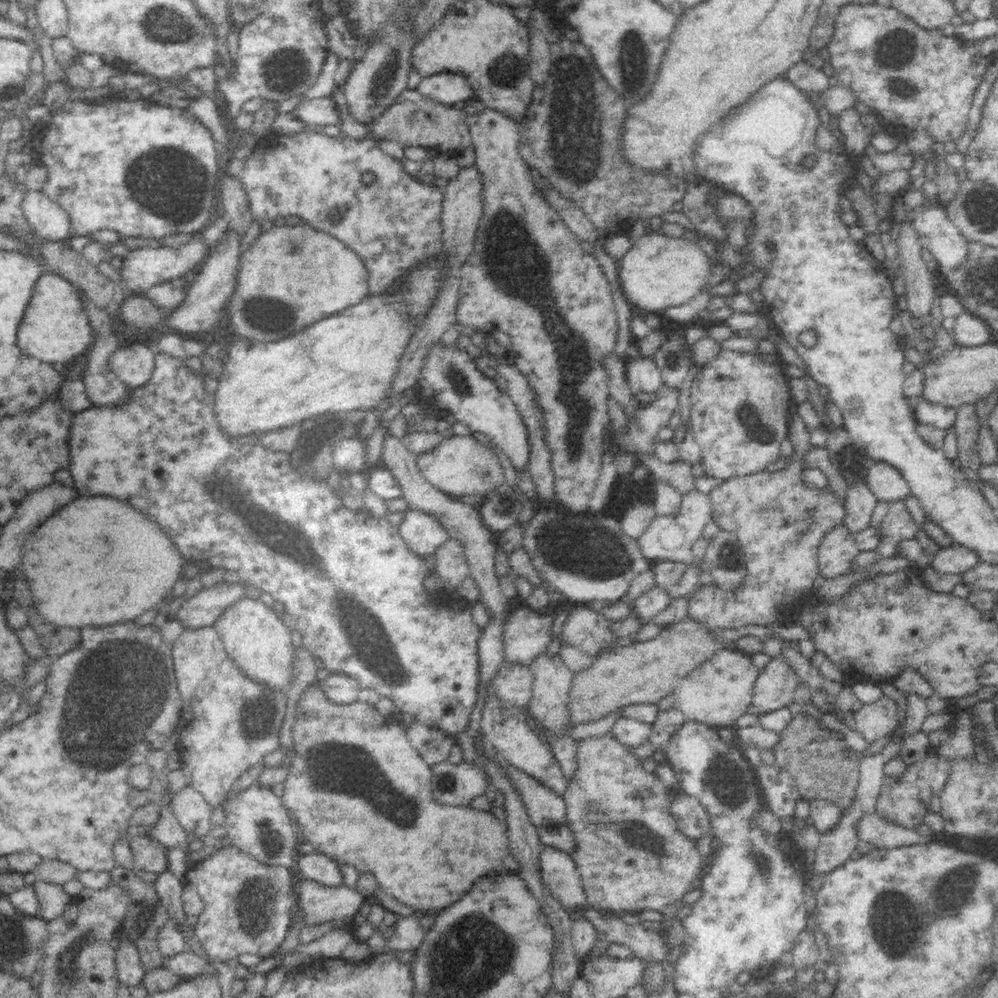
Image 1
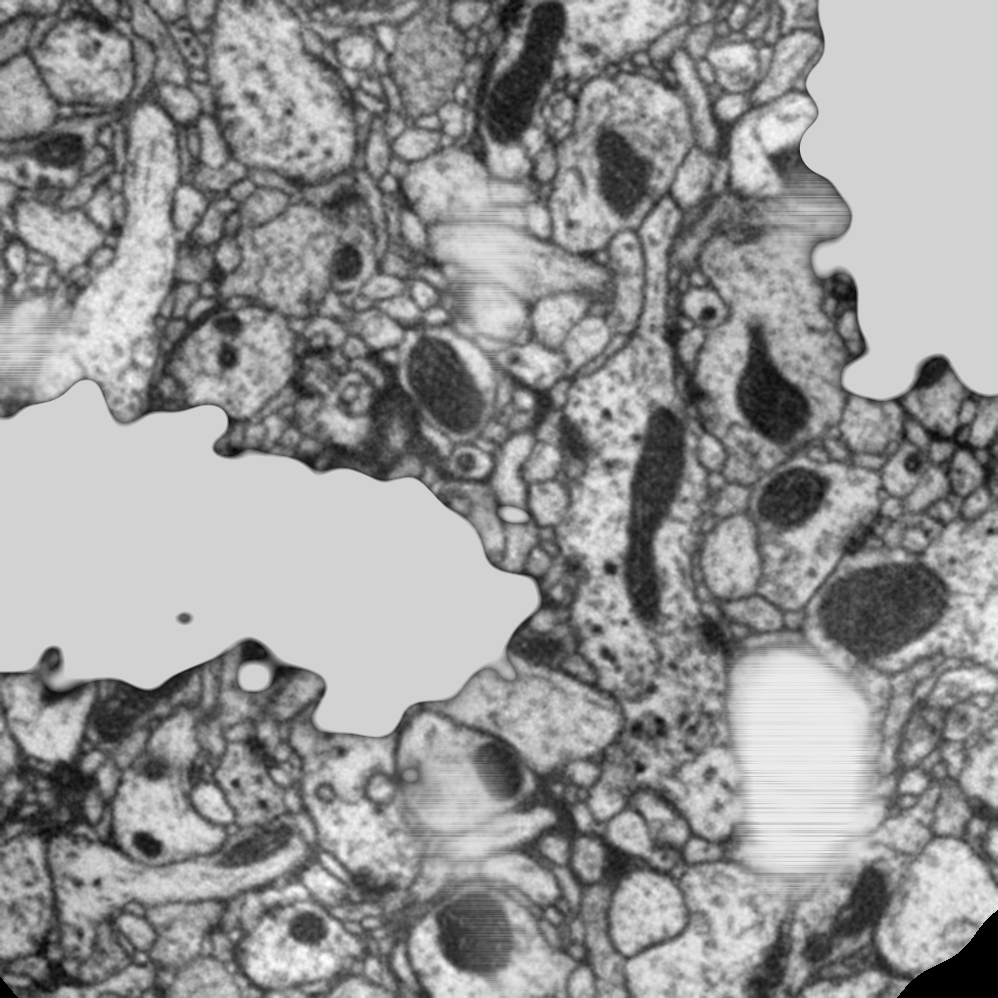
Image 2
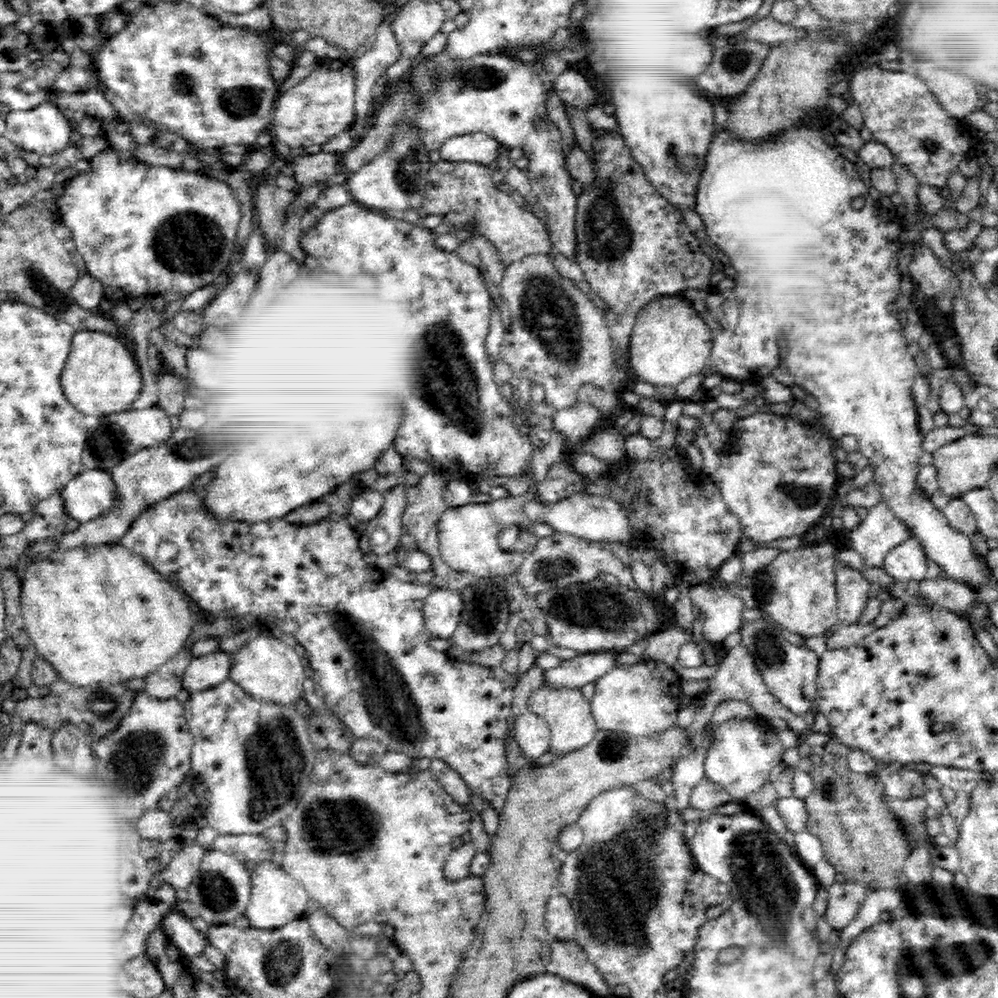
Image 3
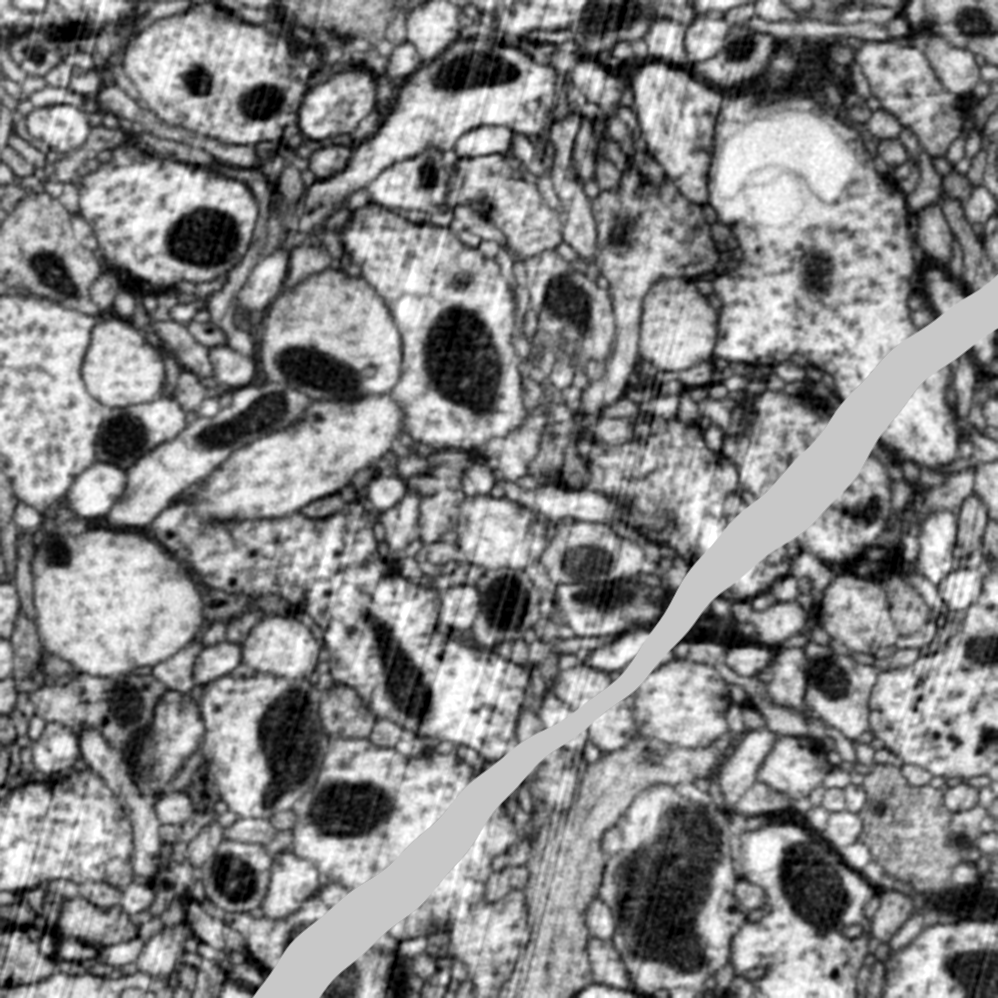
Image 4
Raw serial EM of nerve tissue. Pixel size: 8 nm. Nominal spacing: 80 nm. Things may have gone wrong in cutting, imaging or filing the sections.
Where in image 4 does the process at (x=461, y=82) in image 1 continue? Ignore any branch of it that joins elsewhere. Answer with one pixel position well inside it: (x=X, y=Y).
(x=479, y=142)

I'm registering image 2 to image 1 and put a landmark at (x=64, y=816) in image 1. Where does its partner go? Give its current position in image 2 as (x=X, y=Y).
(x=997, y=564)

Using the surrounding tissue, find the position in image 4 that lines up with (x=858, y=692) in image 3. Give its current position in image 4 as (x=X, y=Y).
(x=916, y=714)

